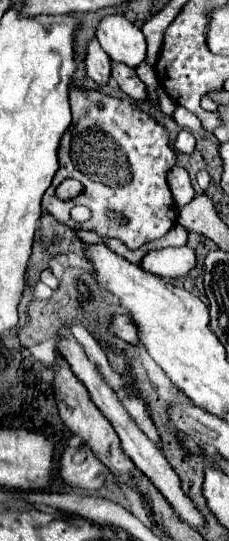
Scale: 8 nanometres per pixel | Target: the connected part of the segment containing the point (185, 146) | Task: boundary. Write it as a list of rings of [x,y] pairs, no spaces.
[[[182,130],[176,140],[174,140],[174,148],[182,154],[192,154],[196,150],[196,140],[194,140],[194,134],[188,132],[188,130]]]

